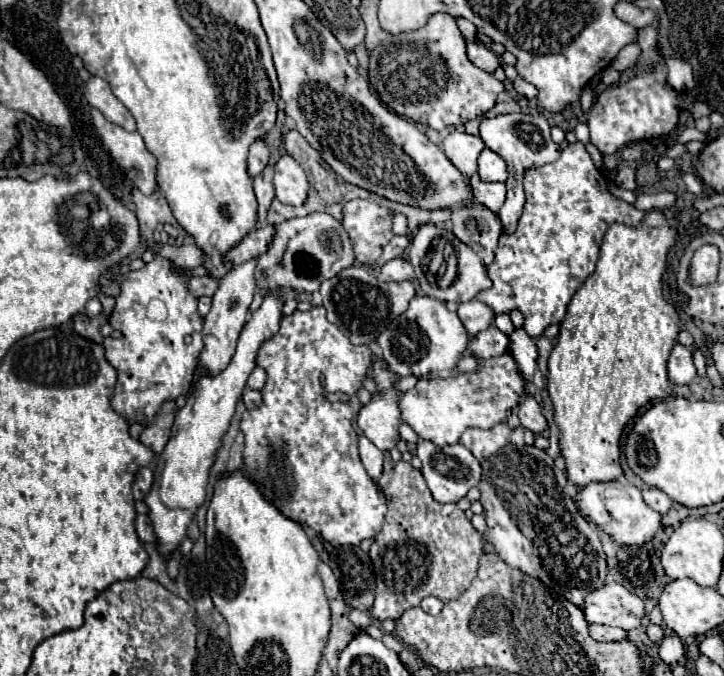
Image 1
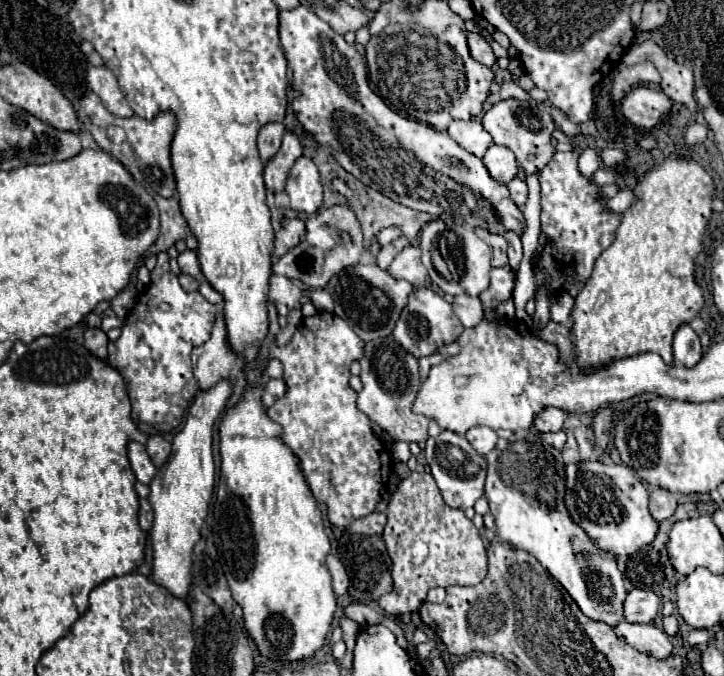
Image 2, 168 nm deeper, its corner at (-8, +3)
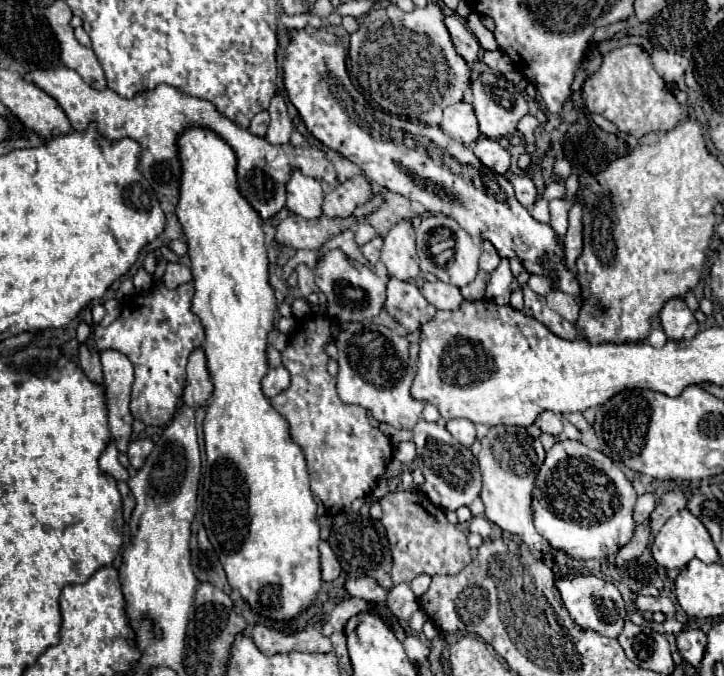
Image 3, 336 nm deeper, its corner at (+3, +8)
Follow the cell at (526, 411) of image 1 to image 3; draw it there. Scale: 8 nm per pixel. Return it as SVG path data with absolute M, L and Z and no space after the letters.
M544 411L542 415L538 415L536 425L542 429L542 433L550 433L550 435L558 437L562 433L562 415L552 413L552 411Z

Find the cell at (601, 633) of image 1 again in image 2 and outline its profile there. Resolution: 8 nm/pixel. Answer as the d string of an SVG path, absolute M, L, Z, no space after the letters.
M621 622L619 626L615 626L615 634L617 634L617 638L631 644L635 650L647 652L655 658L667 658L673 650L669 636L651 624Z

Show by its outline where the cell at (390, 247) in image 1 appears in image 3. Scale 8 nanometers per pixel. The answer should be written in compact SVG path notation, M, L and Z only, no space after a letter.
M374 237L370 243L360 247L362 255L370 261L370 265L376 265L376 261L380 259L380 249L382 249L382 237Z

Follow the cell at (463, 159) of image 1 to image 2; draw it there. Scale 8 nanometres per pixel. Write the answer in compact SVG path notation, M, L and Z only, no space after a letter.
M453 120L449 126L449 136L477 158L483 158L487 148L493 144L491 134L481 126L479 120Z

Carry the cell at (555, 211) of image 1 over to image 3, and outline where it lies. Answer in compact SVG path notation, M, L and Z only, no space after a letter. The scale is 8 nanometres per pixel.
M478 271L478 277L476 277L470 285L466 285L466 287L460 289L460 291L462 291L462 297L464 297L466 301L480 301L480 299L484 299L486 279L488 279L488 275L486 275L484 271Z

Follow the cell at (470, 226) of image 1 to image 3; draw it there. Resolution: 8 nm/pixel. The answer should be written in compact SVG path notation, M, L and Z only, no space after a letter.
M484 241L482 255L480 255L480 269L486 273L492 273L498 265L500 265L500 255L496 253L496 249L490 241Z

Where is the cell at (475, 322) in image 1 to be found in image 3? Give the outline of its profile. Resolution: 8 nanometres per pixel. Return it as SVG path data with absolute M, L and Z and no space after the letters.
M424 281L424 283L422 283L422 295L424 295L436 309L446 309L446 311L458 309L460 303L464 301L464 297L462 297L462 293L460 293L458 287L448 285L448 283L442 283L442 281L436 281L436 283Z

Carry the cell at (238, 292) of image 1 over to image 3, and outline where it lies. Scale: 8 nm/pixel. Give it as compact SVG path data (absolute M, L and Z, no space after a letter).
M200 347L192 351L186 371L188 371L188 379L186 379L186 387L184 387L184 395L182 395L184 405L188 405L188 407L206 405L214 387L212 387L210 373L206 367L206 355Z

